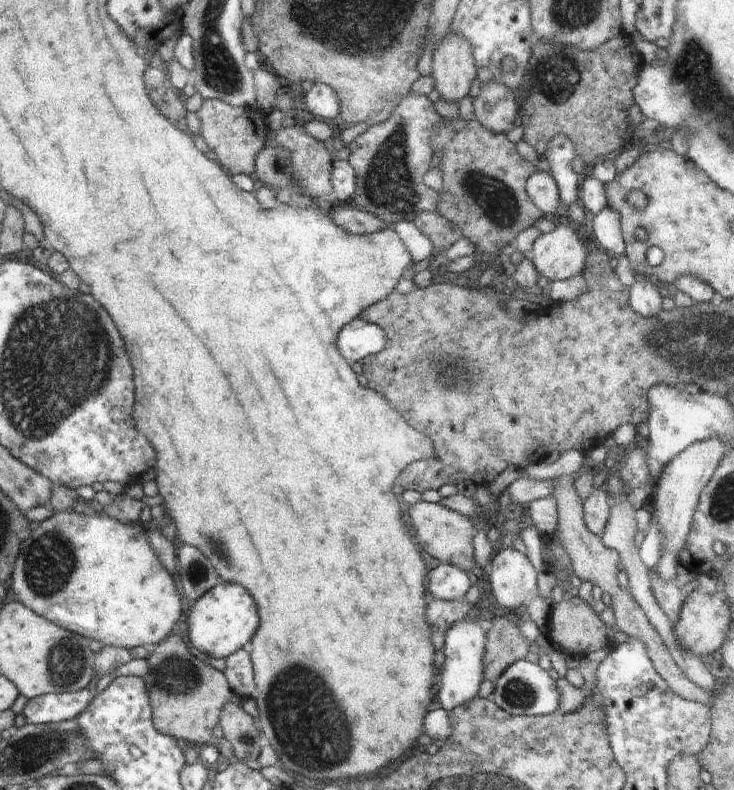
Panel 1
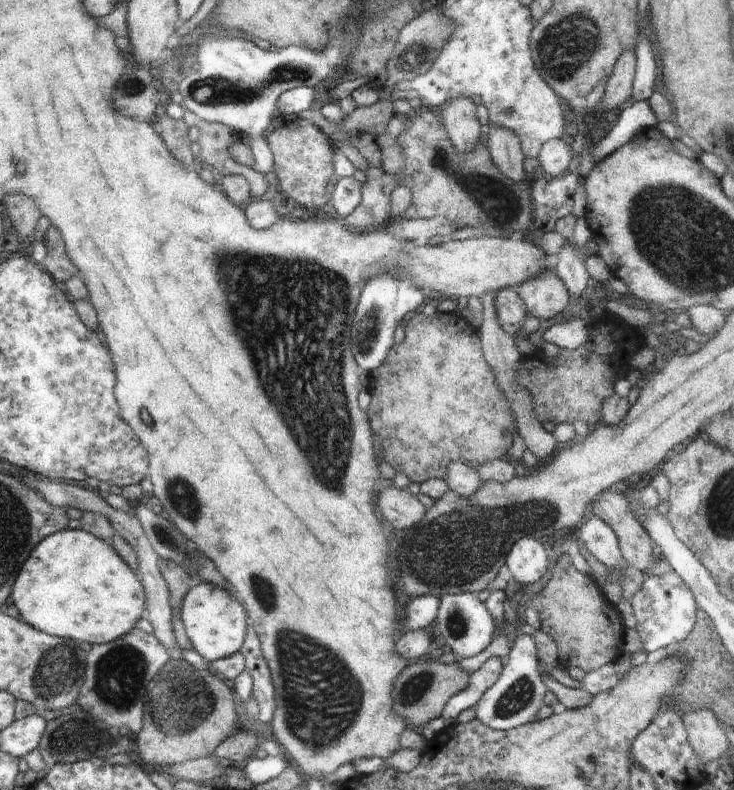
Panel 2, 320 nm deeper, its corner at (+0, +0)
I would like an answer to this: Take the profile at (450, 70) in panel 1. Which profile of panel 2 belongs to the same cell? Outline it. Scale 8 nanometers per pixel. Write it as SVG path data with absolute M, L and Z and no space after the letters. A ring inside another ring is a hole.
M462 97L450 101L442 112L451 145L462 155L472 155L480 144L479 136L485 130L476 118L476 104L471 98Z

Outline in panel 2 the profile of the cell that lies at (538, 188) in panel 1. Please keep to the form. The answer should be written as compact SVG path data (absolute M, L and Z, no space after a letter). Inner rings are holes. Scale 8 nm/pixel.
M562 137L550 139L539 150L537 160L540 165L536 176L541 175L544 178L549 178L563 175L568 172L568 166L574 156L576 155L572 153L569 139Z

